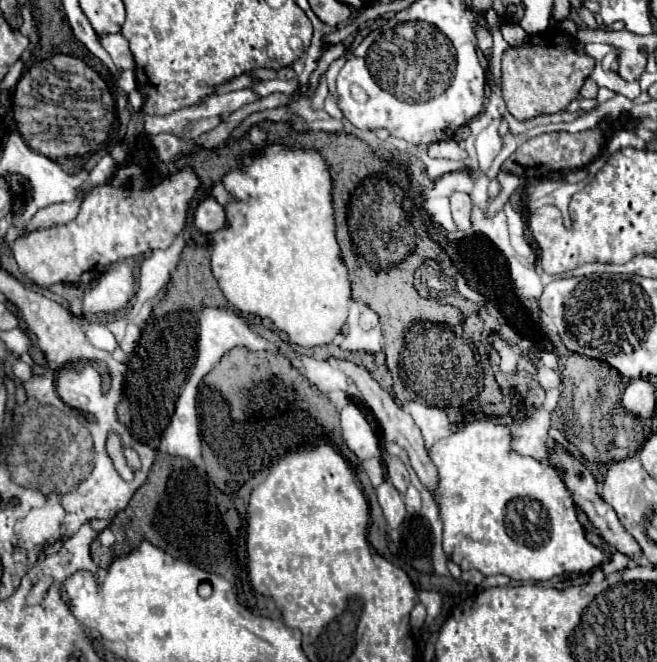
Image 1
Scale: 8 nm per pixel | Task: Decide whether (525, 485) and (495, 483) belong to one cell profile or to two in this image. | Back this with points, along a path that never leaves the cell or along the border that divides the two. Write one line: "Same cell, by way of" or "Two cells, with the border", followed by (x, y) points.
Same cell, by way of (510, 486)

